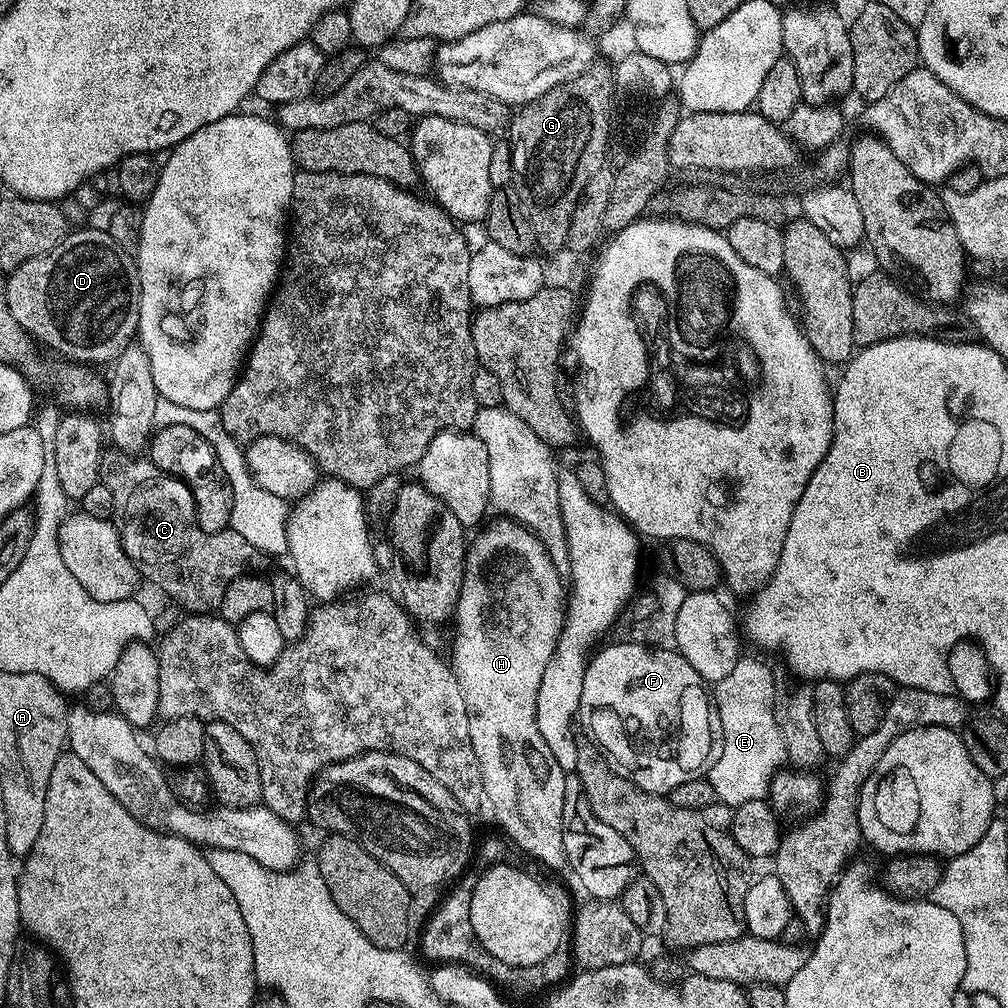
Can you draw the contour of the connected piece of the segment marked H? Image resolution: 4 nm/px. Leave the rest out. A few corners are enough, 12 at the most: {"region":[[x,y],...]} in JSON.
{"region":[[527,526],[466,548],[450,663],[503,835],[564,868],[536,707],[566,584]]}

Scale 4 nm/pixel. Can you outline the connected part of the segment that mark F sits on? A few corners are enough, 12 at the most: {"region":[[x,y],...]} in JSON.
{"region":[[608,644],[579,727],[667,794],[714,752],[706,681],[680,653]]}

